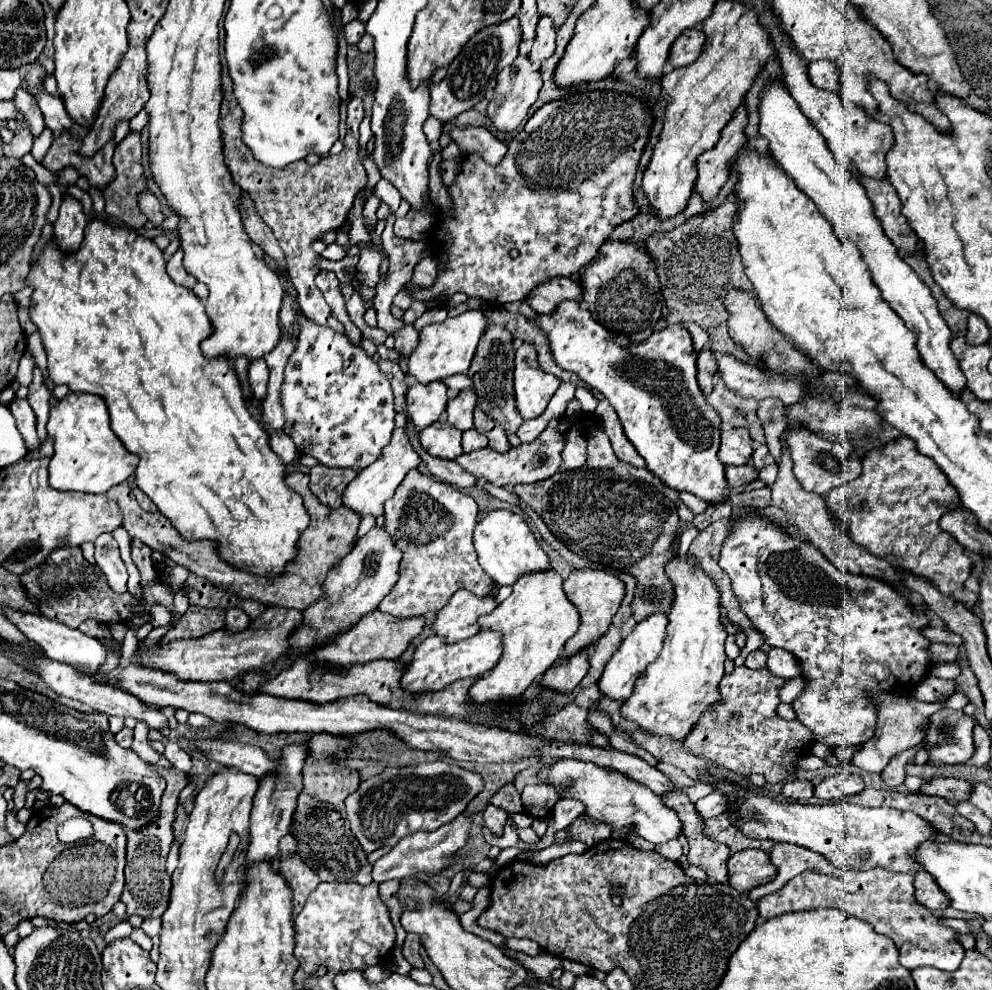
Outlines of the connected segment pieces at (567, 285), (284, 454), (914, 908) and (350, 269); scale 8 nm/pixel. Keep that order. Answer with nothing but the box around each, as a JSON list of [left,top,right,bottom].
[[527,278,581,314],[267,428,299,462],[757,868,965,970],[319,245,360,283]]

